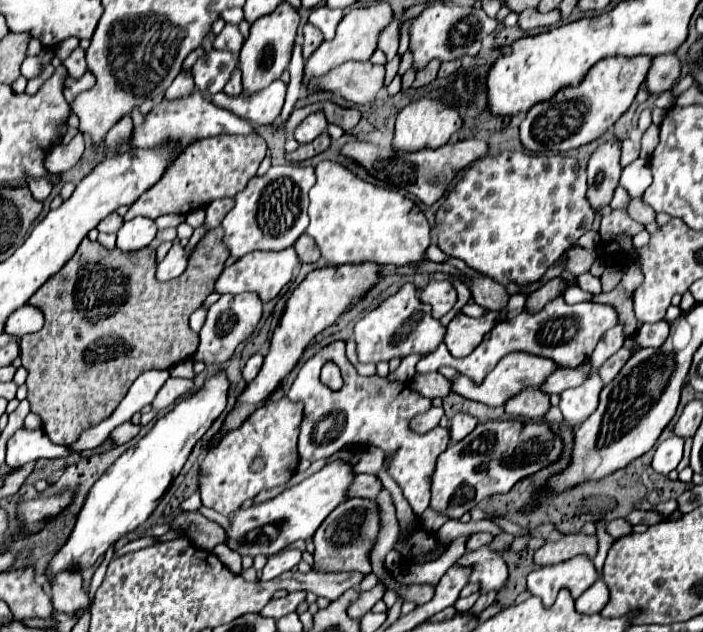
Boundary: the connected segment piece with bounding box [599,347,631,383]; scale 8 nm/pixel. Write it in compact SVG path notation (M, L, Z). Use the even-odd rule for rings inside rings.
M621 347L615 355L611 355L601 367L599 367L599 375L603 379L603 383L611 383L611 379L615 379L615 375L621 371L621 367L627 363L627 359L631 357L631 351Z

